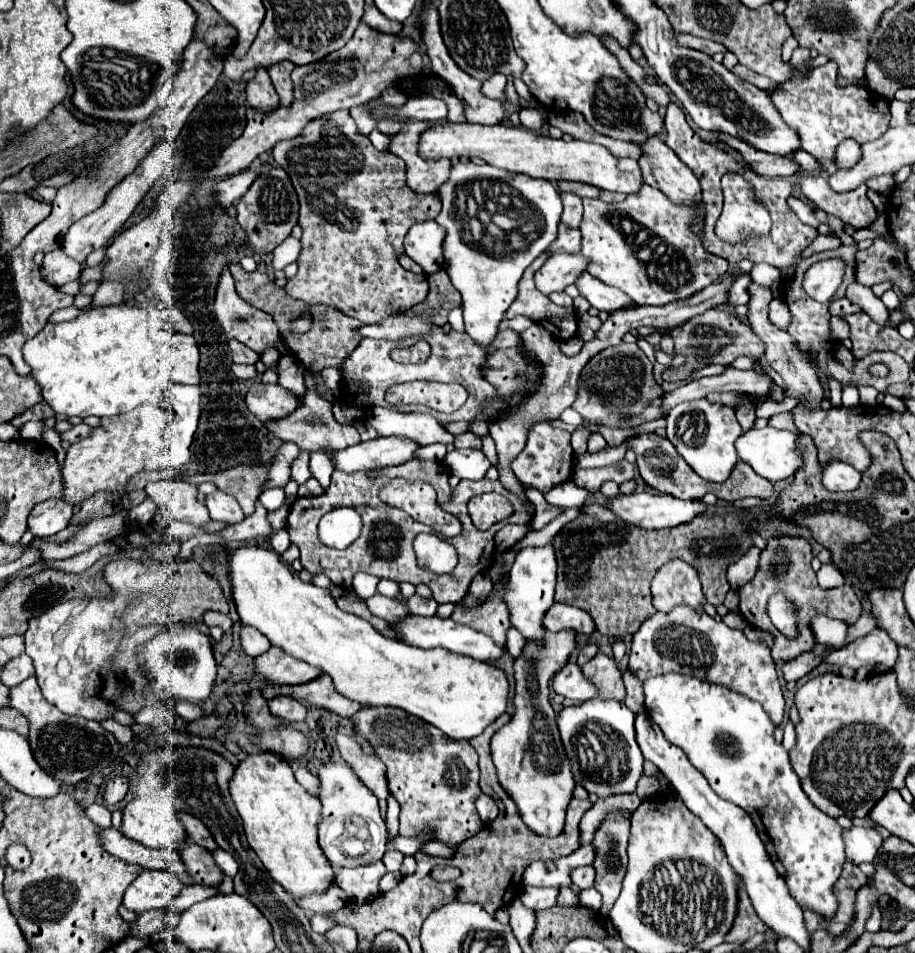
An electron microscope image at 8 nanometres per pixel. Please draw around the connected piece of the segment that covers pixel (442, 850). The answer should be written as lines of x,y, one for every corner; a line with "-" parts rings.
429,840
421,846
421,852
429,854
429,856
443,856
443,858
447,858
447,854
451,854
451,850
455,850
455,848
441,844
441,842
435,842
435,840

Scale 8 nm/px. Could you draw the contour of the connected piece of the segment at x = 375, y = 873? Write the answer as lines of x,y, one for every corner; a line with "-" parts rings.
381,860
361,868
343,868
337,876
337,886
355,902
367,902
379,896
379,880
385,874
387,868

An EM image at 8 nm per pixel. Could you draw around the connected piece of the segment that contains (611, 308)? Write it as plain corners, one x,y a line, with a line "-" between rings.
583,272
577,280
575,286
579,290
579,294
589,300
591,306
595,306
597,310
603,312
615,312
619,308
629,308
633,304
631,298
627,298
627,294
623,294
621,290
615,290
603,282
599,282
597,278
593,278
591,274

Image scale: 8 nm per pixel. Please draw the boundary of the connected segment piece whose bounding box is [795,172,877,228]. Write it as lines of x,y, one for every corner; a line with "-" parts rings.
805,172
795,174
801,192
821,210
841,218
853,228
867,228
875,218
877,210
867,198
867,186
861,184
849,192
835,192
823,176
813,176

